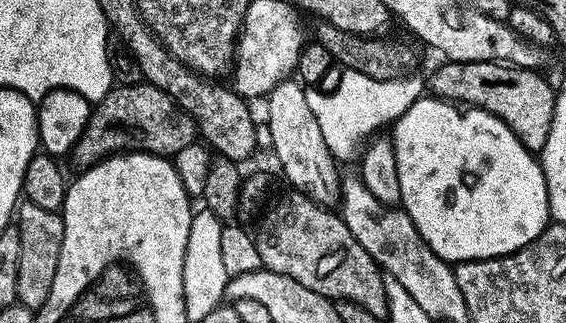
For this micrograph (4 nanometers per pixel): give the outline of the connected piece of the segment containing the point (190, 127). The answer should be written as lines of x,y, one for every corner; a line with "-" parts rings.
148,83
141,85
118,84
94,108
87,123
83,139
73,148
71,161
84,171
126,153
150,153
156,157
175,159
179,151
198,144
197,124
159,87

